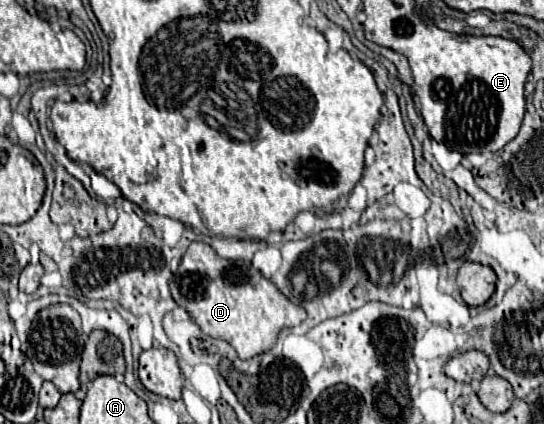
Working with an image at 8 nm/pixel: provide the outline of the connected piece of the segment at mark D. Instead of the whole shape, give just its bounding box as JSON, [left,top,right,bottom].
[170,242,306,360]

